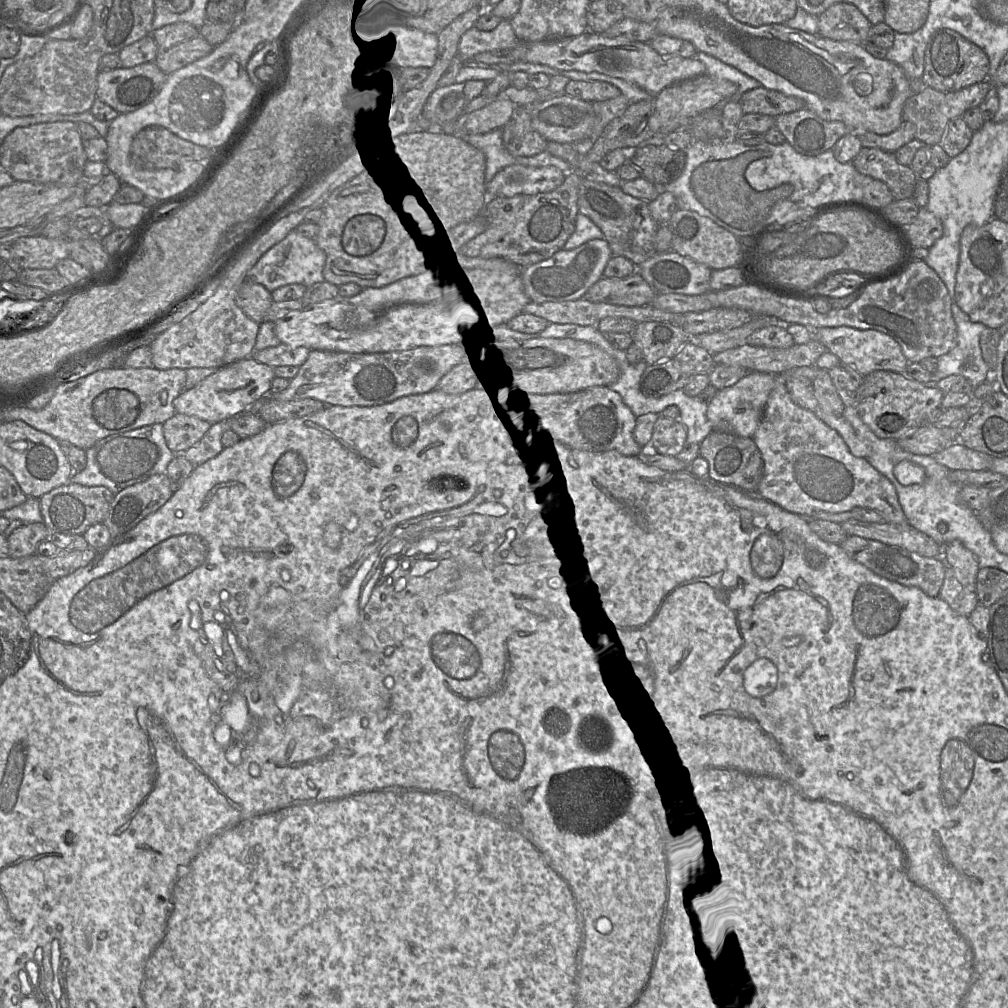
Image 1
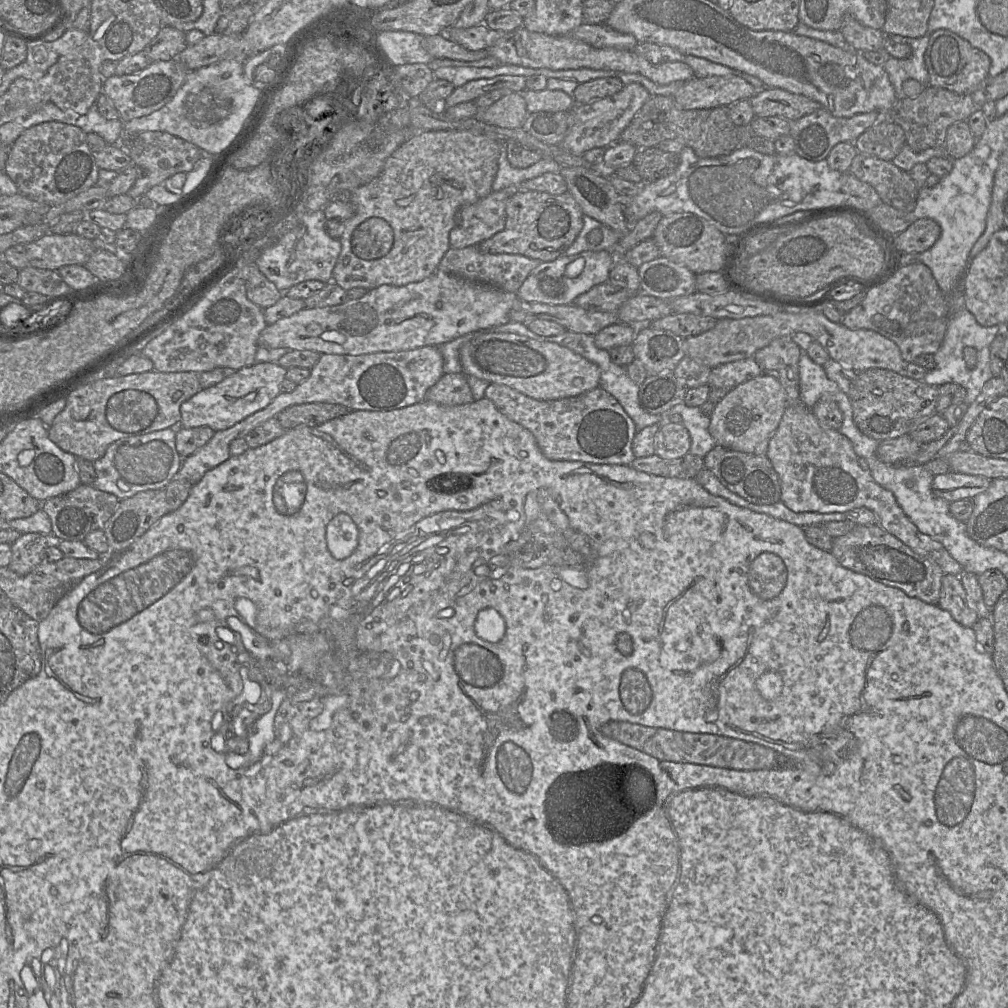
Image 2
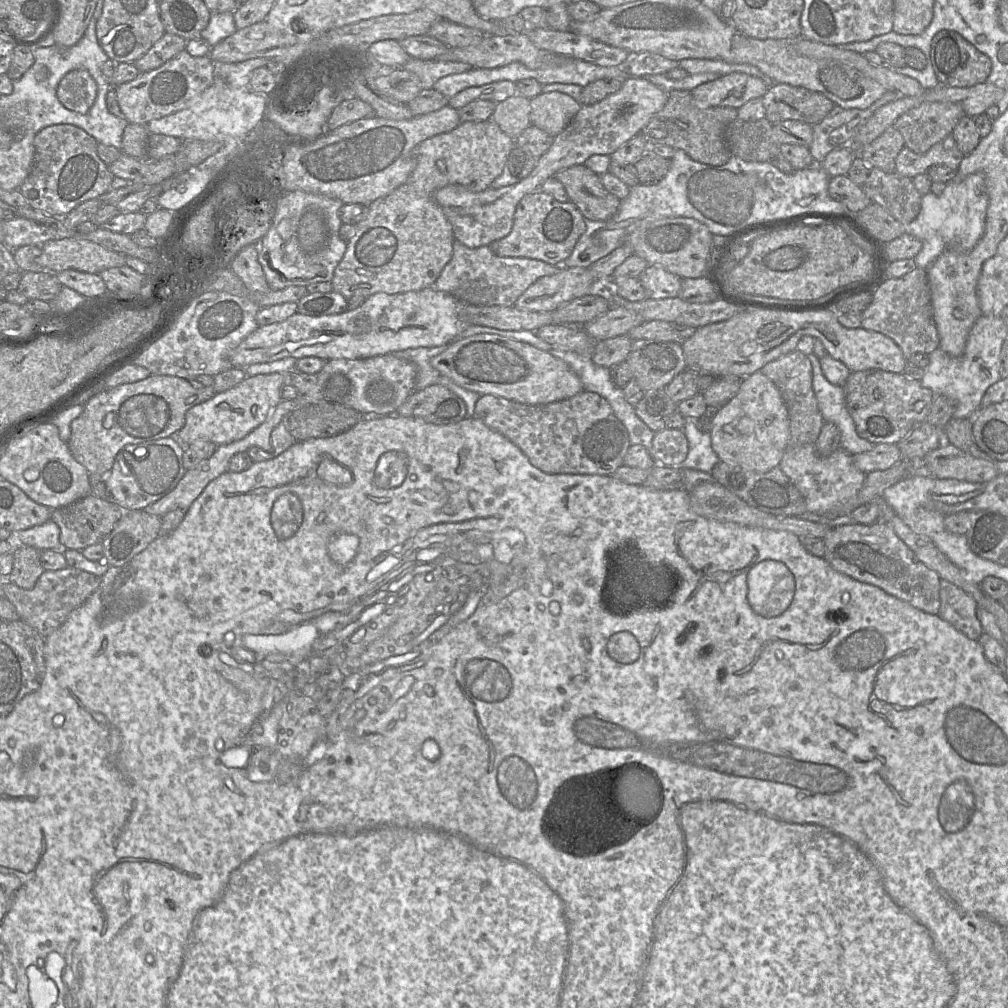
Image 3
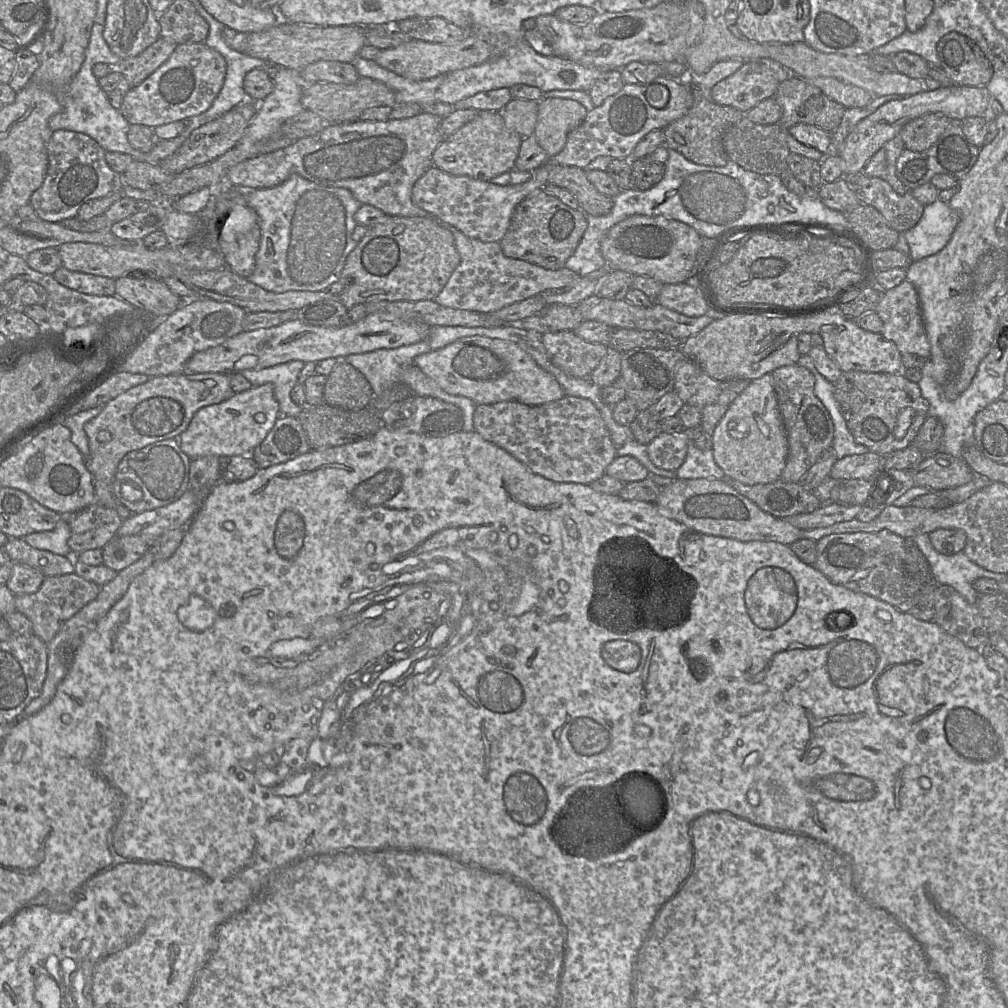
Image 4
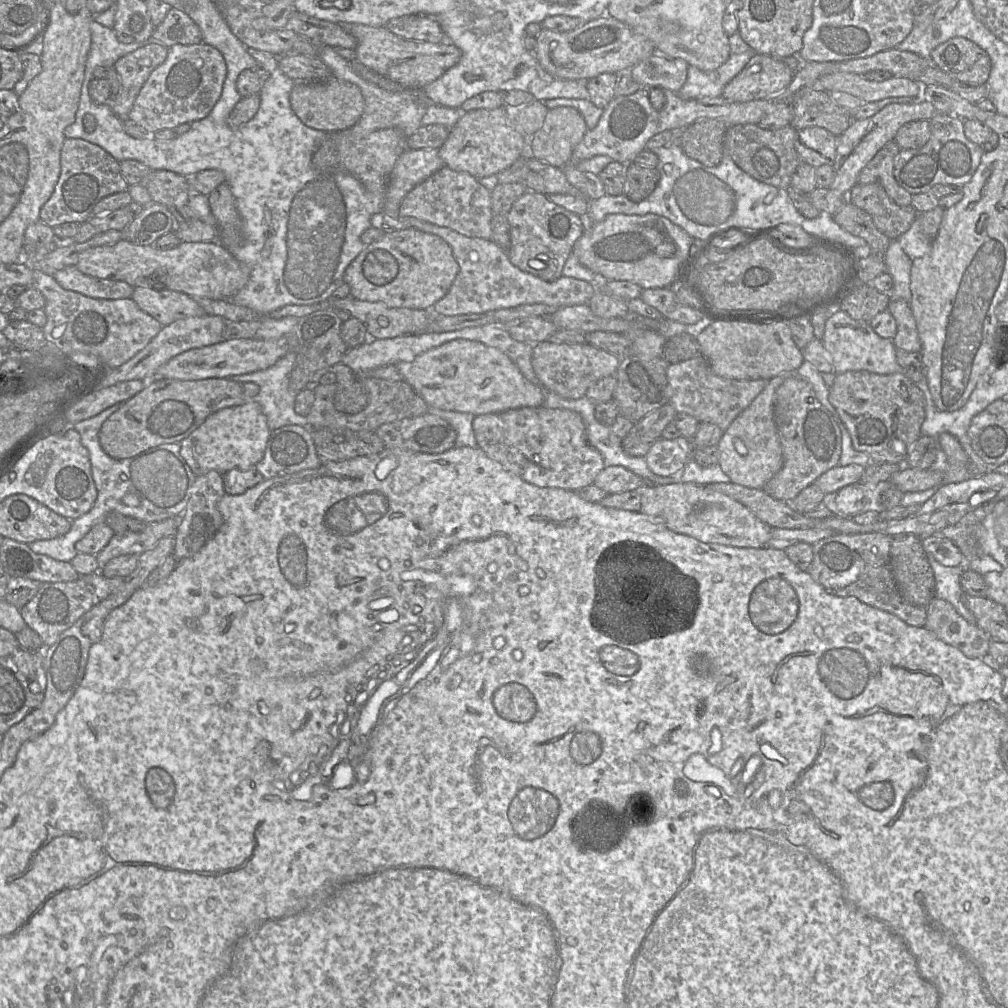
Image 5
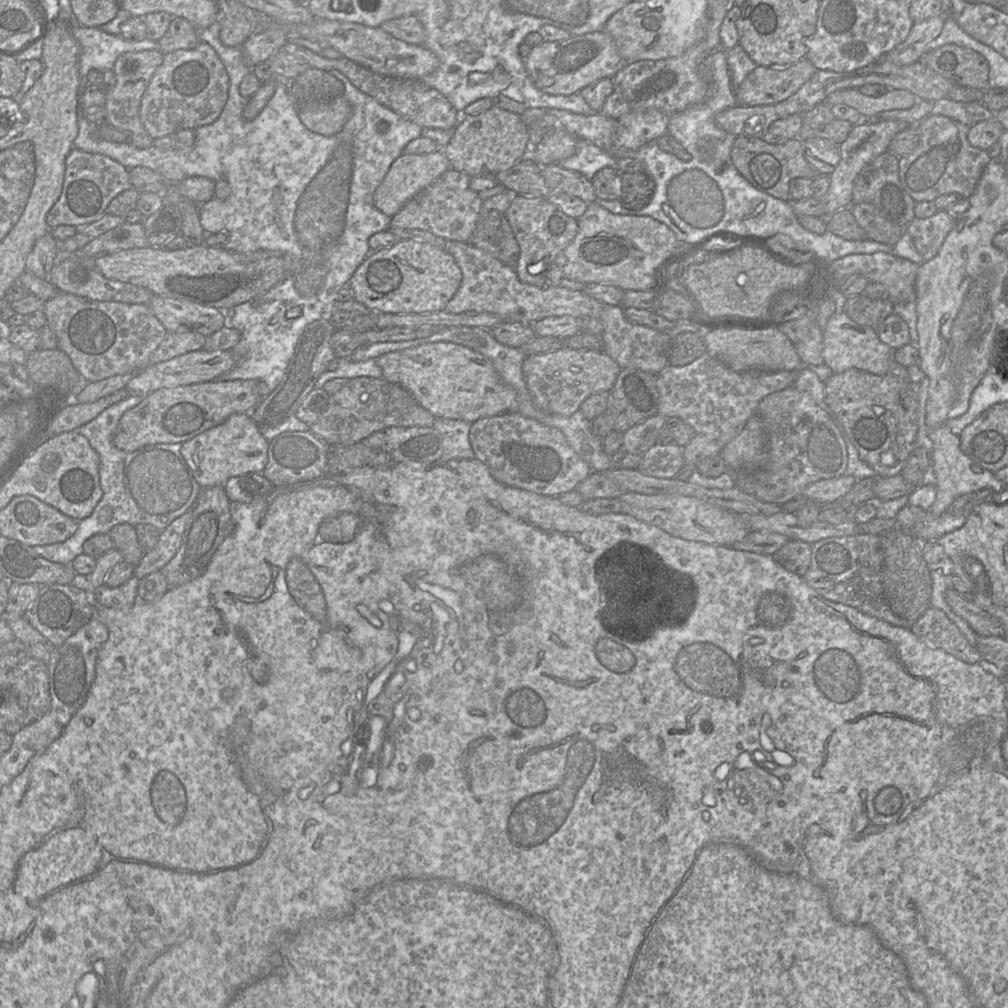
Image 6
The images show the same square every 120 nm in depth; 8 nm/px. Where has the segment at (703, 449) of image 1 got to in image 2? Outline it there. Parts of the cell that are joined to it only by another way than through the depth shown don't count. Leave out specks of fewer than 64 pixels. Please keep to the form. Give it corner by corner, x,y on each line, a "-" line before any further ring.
715,445
703,458
704,467
731,492
758,505
771,505
781,501
779,476
765,455
753,455

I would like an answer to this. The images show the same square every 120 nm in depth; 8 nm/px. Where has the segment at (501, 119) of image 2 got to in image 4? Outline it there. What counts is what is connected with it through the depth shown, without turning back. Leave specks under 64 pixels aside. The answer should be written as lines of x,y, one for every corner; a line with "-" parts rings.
513,98
501,110
506,126
520,136
534,135
538,118
539,101

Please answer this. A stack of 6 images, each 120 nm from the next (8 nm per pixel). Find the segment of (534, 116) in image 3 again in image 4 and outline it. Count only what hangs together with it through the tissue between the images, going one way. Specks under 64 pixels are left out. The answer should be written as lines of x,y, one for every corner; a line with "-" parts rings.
543,98
539,101
533,136
552,157
563,150
568,134
583,122
587,113
587,109
575,100

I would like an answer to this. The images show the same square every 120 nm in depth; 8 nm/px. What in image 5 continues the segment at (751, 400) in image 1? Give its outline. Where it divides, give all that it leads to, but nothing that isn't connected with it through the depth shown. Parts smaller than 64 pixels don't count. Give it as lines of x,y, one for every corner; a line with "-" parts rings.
783,372
767,381
764,389
723,432
717,444
718,464
730,482
753,489
761,489
780,470
782,448
774,421
774,394
792,373

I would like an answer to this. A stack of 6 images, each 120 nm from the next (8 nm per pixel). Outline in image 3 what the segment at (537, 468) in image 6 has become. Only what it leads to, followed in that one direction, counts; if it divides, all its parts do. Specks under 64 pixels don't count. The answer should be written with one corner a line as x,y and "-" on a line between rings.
584,390
568,399
541,405
482,395
474,417
514,443
533,466
548,474
612,475
623,465
631,445
627,429
608,401

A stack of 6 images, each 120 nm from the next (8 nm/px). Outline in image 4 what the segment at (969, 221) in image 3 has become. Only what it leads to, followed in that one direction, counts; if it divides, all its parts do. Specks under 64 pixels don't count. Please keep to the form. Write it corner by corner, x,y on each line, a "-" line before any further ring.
938,199
924,206
918,223
903,235
912,261
938,253
948,243
959,222
958,214
948,203

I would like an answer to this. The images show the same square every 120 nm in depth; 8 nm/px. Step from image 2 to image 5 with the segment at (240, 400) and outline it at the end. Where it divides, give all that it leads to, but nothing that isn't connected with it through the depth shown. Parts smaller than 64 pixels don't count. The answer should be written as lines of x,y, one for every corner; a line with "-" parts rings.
248,400
240,406
220,409
209,415
189,436
181,440
181,456
195,476
217,471
221,474
237,468
248,470
264,456
271,430
260,405

